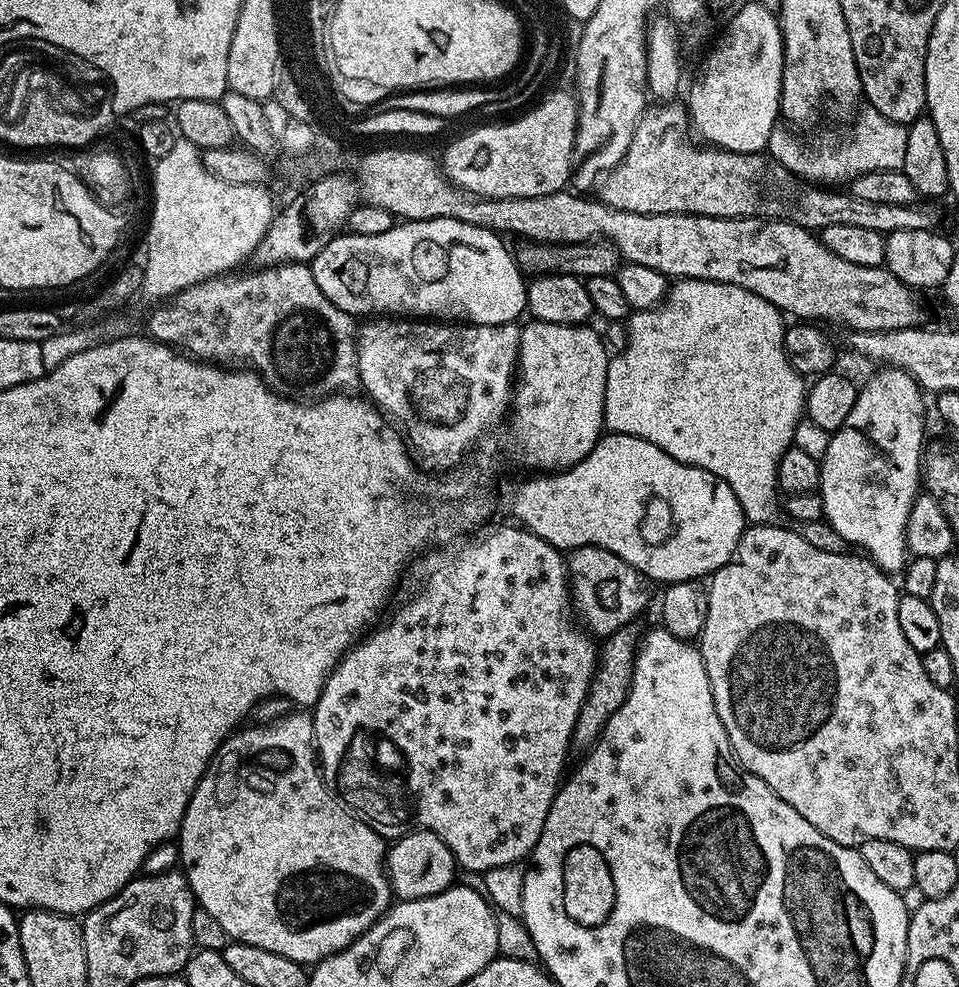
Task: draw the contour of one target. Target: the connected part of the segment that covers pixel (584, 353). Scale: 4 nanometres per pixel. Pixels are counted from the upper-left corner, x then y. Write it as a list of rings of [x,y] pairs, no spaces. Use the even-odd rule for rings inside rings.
[[[533,319],[524,332],[524,351],[519,363],[524,368],[524,394],[519,398],[524,413],[524,425],[528,427],[528,441],[532,452],[548,470],[567,470],[590,454],[590,450],[601,439],[604,423],[604,395],[610,352],[604,349],[600,336],[589,326],[579,324],[551,324]]]

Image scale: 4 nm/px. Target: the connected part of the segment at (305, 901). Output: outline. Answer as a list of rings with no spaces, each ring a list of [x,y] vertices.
[[[240,734],[240,740],[236,740],[236,744],[224,742],[215,760],[208,765],[199,786],[190,798],[190,806],[186,810],[178,833],[179,863],[188,878],[192,895],[196,897],[199,907],[205,908],[221,924],[222,930],[226,930],[229,941],[262,946],[262,950],[270,950],[274,954],[282,954],[282,958],[290,958],[299,964],[312,966],[354,943],[388,911],[393,895],[386,877],[386,840],[375,832],[371,824],[353,815],[337,799],[333,789],[324,785],[324,780],[320,777],[318,756],[314,751],[314,740],[298,740],[294,744],[294,750],[290,750],[288,746],[282,748],[266,746],[266,750],[260,754],[252,750],[254,750],[252,736]]]

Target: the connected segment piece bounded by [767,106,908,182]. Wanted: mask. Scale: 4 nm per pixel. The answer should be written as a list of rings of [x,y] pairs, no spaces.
[[[871,106],[865,107],[862,119],[860,119],[860,129],[857,129],[855,138],[850,138],[846,142],[846,147],[839,152],[827,165],[821,160],[812,160],[811,158],[802,158],[793,140],[787,140],[783,136],[781,127],[776,127],[770,134],[767,151],[772,152],[771,159],[777,164],[786,167],[796,177],[803,178],[808,182],[820,182],[823,178],[826,168],[828,172],[833,172],[836,176],[848,176],[855,178],[861,172],[890,172],[903,169],[904,159],[906,158],[906,138],[908,137],[907,127],[903,124],[891,124],[878,110]]]

